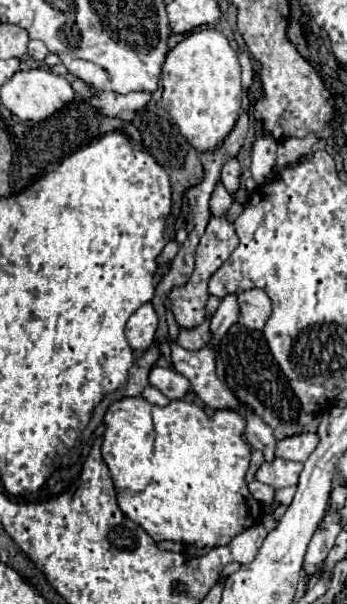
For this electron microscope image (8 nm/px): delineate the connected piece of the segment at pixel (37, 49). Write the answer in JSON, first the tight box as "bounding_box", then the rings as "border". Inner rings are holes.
{"bounding_box":[29,41,47,61],"border":[[[29,41],[29,55],[35,59],[35,61],[43,61],[45,55],[47,55],[47,47],[41,43],[41,41]]]}

